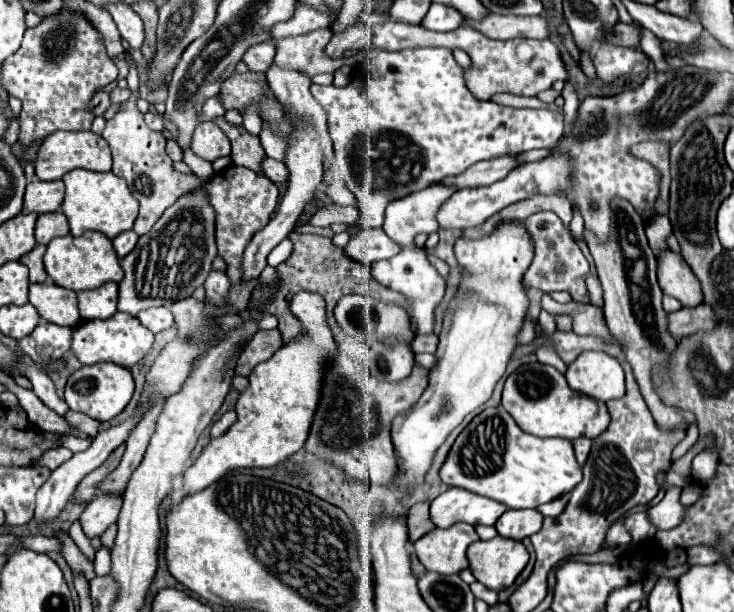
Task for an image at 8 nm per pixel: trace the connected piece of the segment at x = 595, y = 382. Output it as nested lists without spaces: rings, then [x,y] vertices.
[[[602,351],[580,353],[568,365],[566,381],[578,393],[604,403],[624,395],[624,371],[620,361]]]

